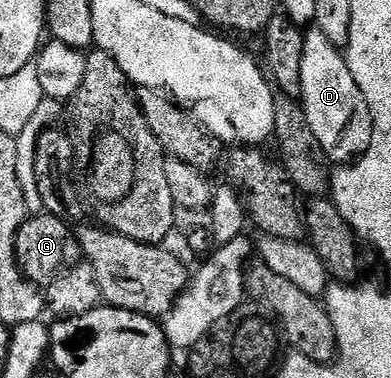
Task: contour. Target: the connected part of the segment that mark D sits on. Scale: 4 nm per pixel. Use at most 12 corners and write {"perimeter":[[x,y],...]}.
{"perimeter":[[304,33],[304,114],[329,162],[372,142],[372,112],[348,58]]}

